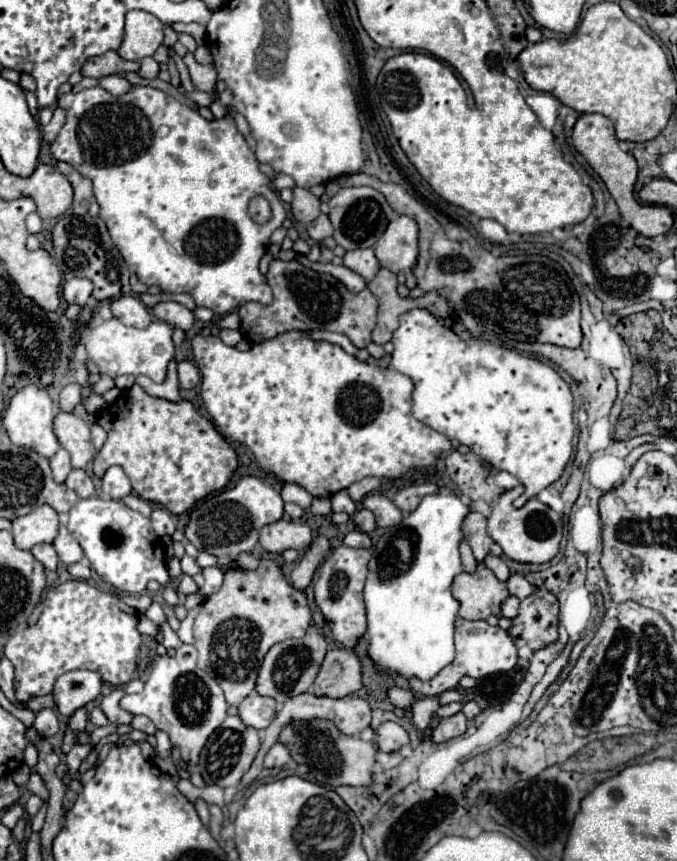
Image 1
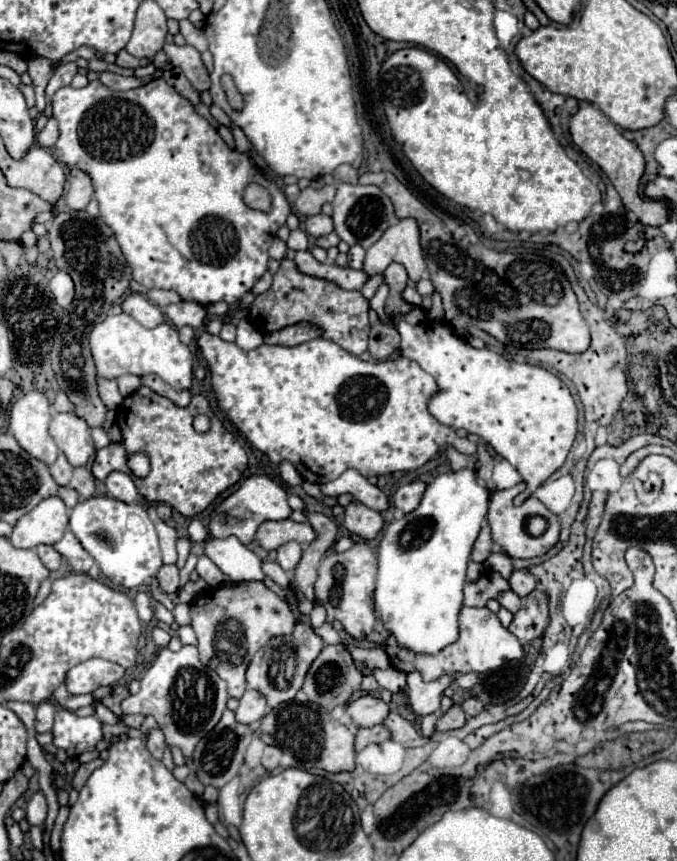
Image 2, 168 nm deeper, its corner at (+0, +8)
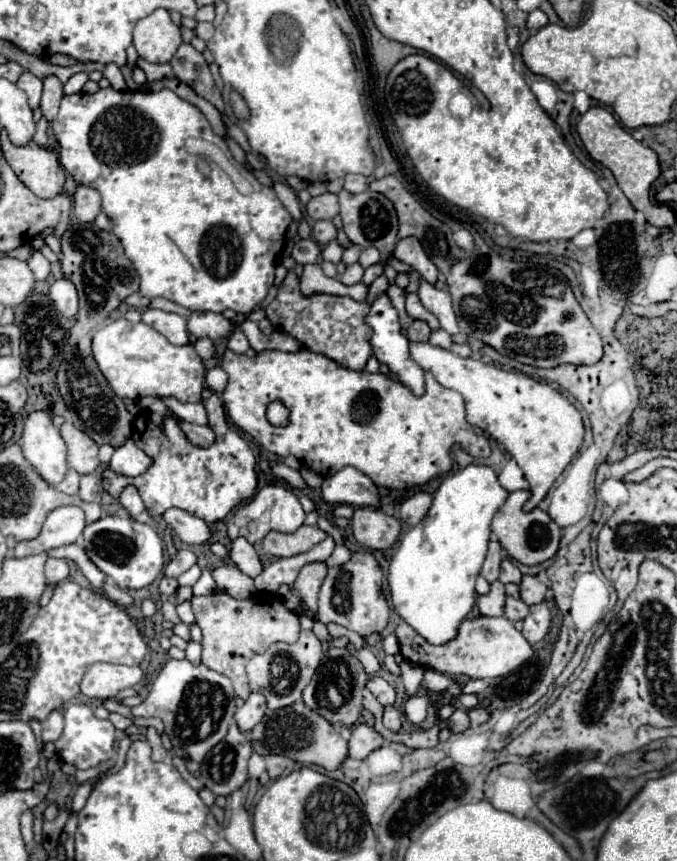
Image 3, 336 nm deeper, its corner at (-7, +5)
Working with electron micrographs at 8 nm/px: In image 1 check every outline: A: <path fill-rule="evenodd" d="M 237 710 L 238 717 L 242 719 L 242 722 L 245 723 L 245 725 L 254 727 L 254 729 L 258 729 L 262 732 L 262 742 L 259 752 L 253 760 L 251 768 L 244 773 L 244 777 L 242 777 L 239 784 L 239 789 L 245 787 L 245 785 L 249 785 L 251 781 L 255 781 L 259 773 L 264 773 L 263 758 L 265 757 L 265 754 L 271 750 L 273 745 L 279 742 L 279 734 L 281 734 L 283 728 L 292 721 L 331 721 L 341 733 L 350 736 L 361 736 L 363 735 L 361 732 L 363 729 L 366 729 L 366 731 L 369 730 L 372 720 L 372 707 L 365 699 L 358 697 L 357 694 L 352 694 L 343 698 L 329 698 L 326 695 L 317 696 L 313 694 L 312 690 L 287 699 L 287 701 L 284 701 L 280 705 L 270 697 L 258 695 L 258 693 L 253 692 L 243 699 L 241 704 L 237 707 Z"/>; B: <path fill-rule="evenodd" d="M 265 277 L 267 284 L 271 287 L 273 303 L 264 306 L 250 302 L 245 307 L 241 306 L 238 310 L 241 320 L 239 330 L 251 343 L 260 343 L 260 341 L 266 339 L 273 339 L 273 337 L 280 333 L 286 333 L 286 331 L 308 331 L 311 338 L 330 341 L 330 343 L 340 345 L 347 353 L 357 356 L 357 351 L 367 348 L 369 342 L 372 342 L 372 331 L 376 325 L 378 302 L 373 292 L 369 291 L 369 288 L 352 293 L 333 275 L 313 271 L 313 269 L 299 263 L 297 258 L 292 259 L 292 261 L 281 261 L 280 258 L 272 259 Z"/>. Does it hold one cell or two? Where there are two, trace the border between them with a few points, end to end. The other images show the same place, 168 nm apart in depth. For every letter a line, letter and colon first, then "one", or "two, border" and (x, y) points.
A: two, border (278, 705), (272, 721), (262, 732)
B: two, border (310, 332), (316, 329), (340, 332), (359, 349)

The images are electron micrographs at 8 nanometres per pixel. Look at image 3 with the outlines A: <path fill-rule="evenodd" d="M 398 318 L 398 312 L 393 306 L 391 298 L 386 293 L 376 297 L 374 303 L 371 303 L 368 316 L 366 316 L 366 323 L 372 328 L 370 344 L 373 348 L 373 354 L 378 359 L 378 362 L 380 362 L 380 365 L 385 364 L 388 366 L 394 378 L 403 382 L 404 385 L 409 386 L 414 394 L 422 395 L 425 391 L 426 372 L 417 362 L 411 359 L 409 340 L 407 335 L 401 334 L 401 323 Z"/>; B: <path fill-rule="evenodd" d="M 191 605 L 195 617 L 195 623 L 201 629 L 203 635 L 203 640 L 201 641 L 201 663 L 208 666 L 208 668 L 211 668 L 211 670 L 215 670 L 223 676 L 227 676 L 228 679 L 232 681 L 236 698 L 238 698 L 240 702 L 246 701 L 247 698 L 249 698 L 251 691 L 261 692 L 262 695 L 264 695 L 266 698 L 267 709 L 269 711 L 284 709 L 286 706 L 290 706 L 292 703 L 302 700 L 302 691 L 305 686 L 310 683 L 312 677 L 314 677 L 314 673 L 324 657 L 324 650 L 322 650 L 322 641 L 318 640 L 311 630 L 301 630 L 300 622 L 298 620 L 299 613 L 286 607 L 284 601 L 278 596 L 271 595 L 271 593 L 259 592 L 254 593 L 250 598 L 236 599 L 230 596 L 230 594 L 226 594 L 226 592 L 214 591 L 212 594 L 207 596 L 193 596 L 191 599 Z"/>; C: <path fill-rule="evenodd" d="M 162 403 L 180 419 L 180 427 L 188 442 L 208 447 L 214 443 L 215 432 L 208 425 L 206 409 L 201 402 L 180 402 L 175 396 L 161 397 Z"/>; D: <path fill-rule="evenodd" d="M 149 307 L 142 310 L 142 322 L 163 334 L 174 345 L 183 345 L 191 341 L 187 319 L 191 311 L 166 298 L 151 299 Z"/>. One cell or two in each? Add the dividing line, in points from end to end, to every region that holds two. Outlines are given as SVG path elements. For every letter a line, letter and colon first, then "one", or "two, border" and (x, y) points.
A: one
B: two, border (301, 630), (294, 641), (275, 641), (247, 662), (245, 669), (251, 690)
C: two, border (181, 421), (185, 420), (206, 425)
D: two, border (149, 307), (172, 311), (186, 319)

